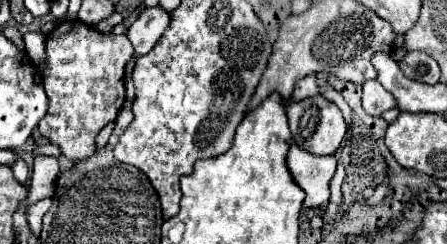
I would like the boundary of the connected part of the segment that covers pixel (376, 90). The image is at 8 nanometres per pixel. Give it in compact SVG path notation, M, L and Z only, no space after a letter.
M368 81L362 89L364 89L362 105L366 113L382 115L386 109L396 107L396 99L392 97L392 93L388 93L378 81Z

